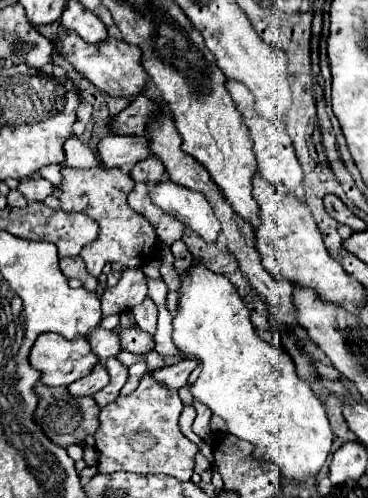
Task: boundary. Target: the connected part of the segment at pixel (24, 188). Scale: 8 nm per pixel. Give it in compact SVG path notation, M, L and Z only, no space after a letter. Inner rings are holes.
M28 178L28 180L24 180L24 182L20 182L18 184L18 190L26 196L26 200L30 200L30 202L42 202L48 194L52 194L52 186L44 180L44 178L38 178L38 180L34 180L34 178Z

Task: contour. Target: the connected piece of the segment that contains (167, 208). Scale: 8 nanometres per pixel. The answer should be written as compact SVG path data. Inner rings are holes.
M164 178L150 186L150 198L156 206L160 206L166 214L172 214L176 220L184 222L206 242L214 242L220 234L220 222L214 216L204 194L190 190Z

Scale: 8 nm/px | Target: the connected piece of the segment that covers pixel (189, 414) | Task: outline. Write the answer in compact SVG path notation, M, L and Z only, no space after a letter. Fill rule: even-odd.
M193 407L192 410L183 410L179 417L179 426L182 433L199 447L202 443L202 439L192 431L192 424L195 419L194 415L195 411Z

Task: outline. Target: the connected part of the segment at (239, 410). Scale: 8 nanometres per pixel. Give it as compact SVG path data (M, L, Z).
M194 262L180 276L180 282L180 302L172 320L172 342L180 352L202 358L202 372L190 386L194 400L202 402L212 410L212 414L220 416L226 422L230 434L236 434L240 440L248 440L256 448L256 458L266 458L278 464L286 478L304 482L310 476L316 476L330 454L334 432L330 428L322 402L298 376L292 356L284 348L264 342L254 332L250 312L226 276L208 270L202 262Z

